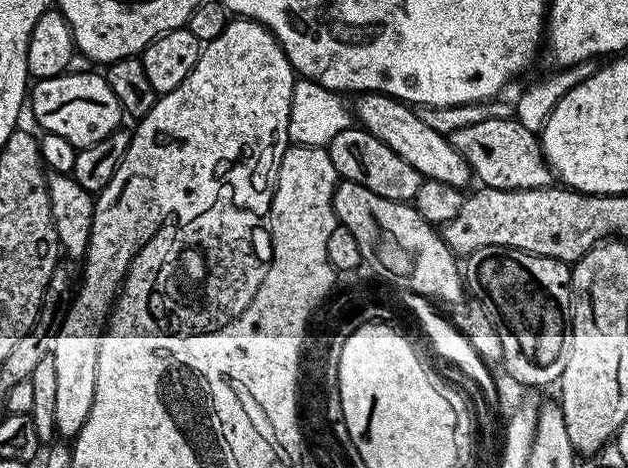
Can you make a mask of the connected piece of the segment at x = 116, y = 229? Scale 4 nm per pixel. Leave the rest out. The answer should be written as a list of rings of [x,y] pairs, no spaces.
[[[230,19],[216,39],[201,46],[196,67],[192,67],[184,83],[161,94],[152,111],[141,117],[135,124],[138,126],[133,126],[130,146],[120,167],[116,167],[116,175],[112,175],[108,187],[97,194],[94,202],[90,238],[81,262],[82,282],[79,285],[77,282],[76,292],[69,302],[66,316],[62,318],[61,331],[54,336],[54,345],[50,349],[49,357],[52,363],[56,363],[56,427],[59,438],[77,437],[84,423],[88,423],[96,395],[102,342],[100,334],[122,288],[122,280],[126,278],[128,267],[140,247],[155,240],[158,230],[171,219],[185,223],[205,218],[205,213],[221,197],[235,197],[242,208],[239,210],[254,215],[269,214],[278,168],[291,144],[289,108],[292,107],[295,80],[294,68],[279,47],[278,40],[263,25],[249,19]]]

